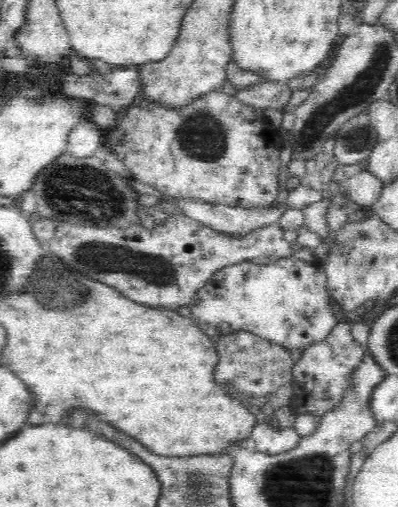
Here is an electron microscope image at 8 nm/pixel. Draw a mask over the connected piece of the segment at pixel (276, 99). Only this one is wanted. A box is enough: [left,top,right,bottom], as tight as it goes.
[235,80,292,111]

